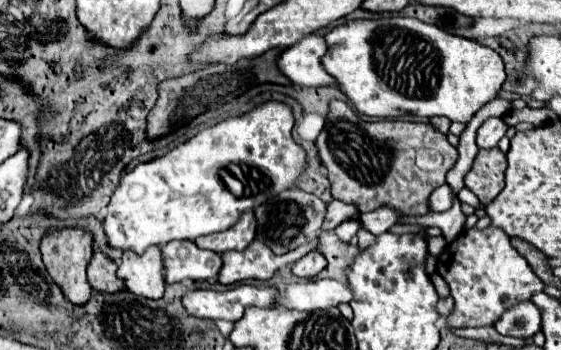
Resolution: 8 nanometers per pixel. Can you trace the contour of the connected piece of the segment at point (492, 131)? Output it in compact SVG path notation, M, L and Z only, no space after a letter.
M498 116L498 118L488 118L480 128L478 128L478 136L476 142L480 148L492 148L500 142L500 138L506 134L510 126Z

